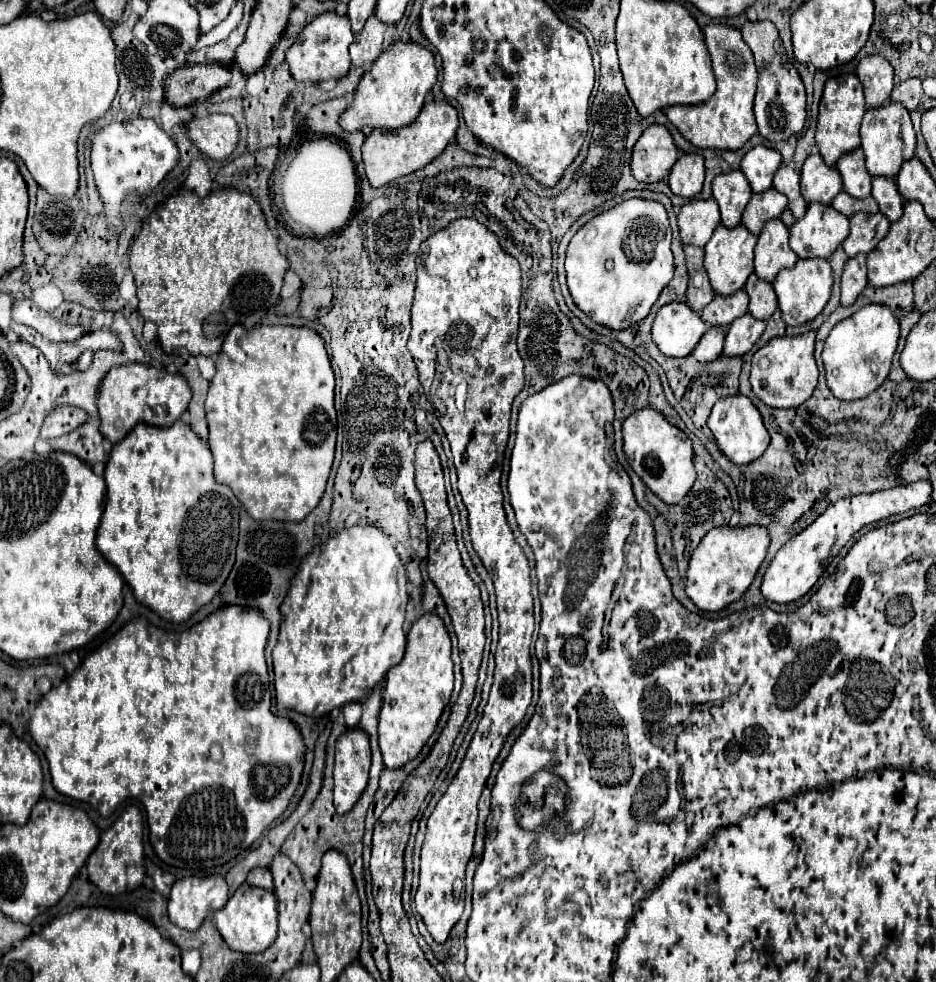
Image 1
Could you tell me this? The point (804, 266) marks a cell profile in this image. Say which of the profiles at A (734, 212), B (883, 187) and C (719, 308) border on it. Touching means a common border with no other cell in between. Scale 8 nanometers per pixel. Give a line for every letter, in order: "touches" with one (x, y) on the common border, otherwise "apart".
A: apart
B: apart
C: apart

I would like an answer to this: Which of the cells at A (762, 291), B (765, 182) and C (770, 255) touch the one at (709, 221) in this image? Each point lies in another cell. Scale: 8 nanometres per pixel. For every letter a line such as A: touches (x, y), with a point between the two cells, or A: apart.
A: apart
B: apart
C: apart

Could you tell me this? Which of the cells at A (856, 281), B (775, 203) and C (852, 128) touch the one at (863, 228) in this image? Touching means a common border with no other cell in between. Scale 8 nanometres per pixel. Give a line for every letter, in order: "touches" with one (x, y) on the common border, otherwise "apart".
A: touches (857, 254)
B: apart
C: apart

